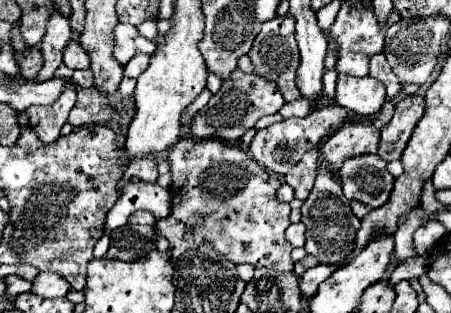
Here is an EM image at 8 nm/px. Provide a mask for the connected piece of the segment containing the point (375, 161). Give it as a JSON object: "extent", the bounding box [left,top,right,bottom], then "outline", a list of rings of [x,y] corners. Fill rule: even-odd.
{"extent":[339,155,393,209],"outline":[[[379,155],[351,157],[339,167],[339,183],[349,201],[361,201],[375,209],[389,199],[393,175],[387,173],[387,163]]]}

